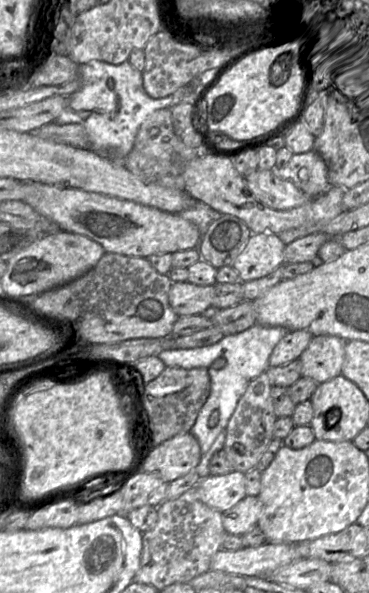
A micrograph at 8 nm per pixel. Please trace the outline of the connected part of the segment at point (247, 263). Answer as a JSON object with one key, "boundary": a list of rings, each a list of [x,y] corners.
{"boundary":[[[255,233],[234,260],[232,266],[239,272],[241,282],[248,282],[266,277],[284,263],[286,244],[274,233]]]}

